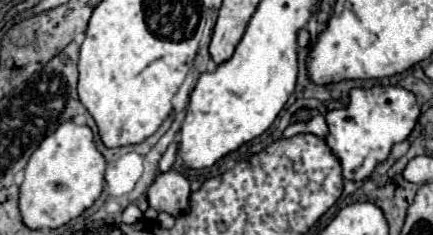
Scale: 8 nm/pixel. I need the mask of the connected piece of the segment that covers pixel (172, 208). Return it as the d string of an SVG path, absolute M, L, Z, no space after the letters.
M158 173L148 189L148 203L158 213L164 211L172 217L180 217L190 211L190 193L190 181L182 173Z

